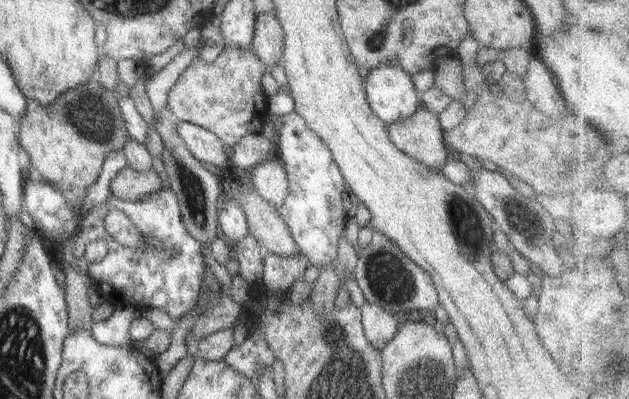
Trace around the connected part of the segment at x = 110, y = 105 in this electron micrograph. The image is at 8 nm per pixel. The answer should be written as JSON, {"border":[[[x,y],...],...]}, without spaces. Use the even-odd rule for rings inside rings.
{"border":[[[96,70],[88,82],[62,93],[46,106],[36,100],[27,100],[25,117],[17,123],[20,127],[17,141],[44,182],[52,183],[60,191],[71,190],[80,197],[86,196],[100,176],[106,155],[122,150],[128,139],[129,133],[118,106],[118,97],[116,90],[102,88]]]}

